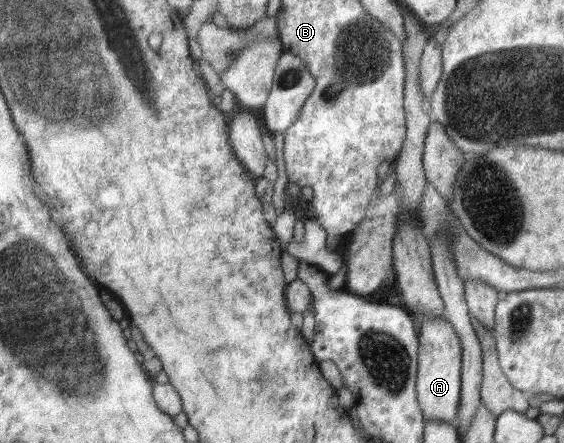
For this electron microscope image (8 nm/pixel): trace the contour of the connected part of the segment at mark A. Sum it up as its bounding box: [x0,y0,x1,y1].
[417,318,462,427]

